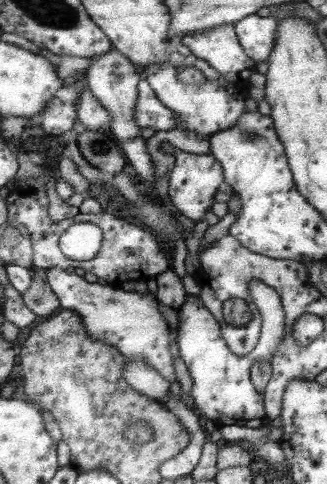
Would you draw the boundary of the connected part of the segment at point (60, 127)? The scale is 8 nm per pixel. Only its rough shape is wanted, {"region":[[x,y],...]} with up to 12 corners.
{"region":[[60,99],[40,113],[42,127],[60,135],[80,127],[80,113]]}

